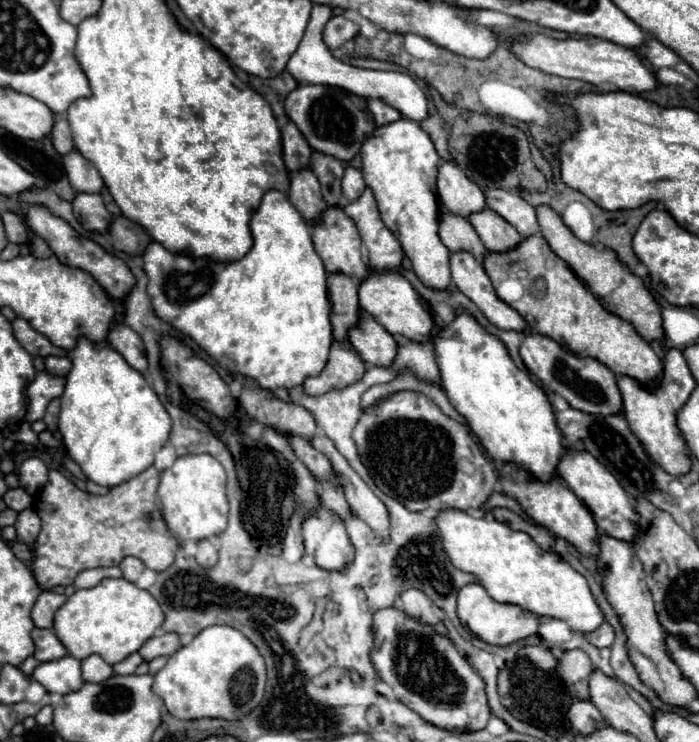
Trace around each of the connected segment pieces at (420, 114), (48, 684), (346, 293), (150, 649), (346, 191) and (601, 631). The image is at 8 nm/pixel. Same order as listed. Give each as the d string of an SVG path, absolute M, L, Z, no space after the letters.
M314 5L312 7L312 15L304 33L304 39L300 41L296 53L290 55L288 59L288 67L286 71L298 81L298 85L306 85L306 83L320 83L320 85L332 85L332 87L340 87L346 89L354 95L360 97L374 97L374 99L382 99L388 105L392 105L396 111L400 111L404 117L412 119L412 121L424 121L428 117L428 99L424 95L424 91L418 87L418 83L406 75L406 73L398 73L398 71L372 71L372 69L360 69L360 67L352 67L340 59L336 59L328 45L322 39L322 31L324 25L328 23L328 19L332 17L332 9L328 5Z
M70 655L58 661L40 663L34 669L32 677L38 683L42 683L50 693L60 693L60 695L78 691L84 685L84 679L80 675L80 661Z
M344 273L328 275L328 295L332 303L334 339L346 339L350 327L358 321L358 279Z
M158 633L152 639L148 639L142 649L138 651L146 661L152 661L160 655L172 655L180 649L180 637L176 633Z
M346 167L342 177L342 195L346 197L346 201L356 201L362 195L364 187L366 183L362 179L362 171L356 167Z
M602 623L594 633L588 633L588 635L584 635L592 645L596 645L596 647L612 647L612 643L614 643L614 639L616 639L616 635L614 635L614 629L612 629L612 625L608 625L608 623Z

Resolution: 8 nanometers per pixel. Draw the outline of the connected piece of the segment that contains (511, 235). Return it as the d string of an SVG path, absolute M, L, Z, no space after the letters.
M488 207L484 211L468 215L468 221L476 229L488 251L508 251L516 247L522 239L522 235L504 217L496 215L496 211Z

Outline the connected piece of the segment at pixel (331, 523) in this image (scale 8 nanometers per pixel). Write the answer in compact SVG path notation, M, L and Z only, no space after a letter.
M316 507L314 513L306 515L304 531L316 541L314 547L314 563L328 571L340 571L344 569L352 557L354 547L348 539L344 521L326 507Z

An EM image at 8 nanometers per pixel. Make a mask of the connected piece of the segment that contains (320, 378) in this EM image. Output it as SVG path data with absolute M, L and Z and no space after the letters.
M334 341L322 373L316 377L308 377L302 389L308 395L322 395L330 389L342 389L358 381L364 375L364 369L364 361L352 347L344 345L344 341Z

